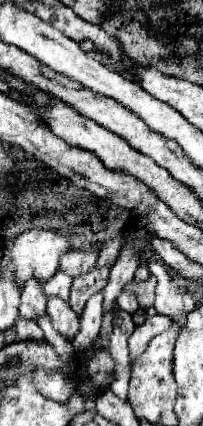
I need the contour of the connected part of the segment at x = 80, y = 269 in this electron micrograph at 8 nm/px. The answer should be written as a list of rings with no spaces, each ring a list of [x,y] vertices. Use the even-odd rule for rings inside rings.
[[[68,251],[68,253],[62,255],[58,269],[68,273],[70,277],[84,275],[96,265],[96,257],[94,255],[98,255],[98,251]],[[88,253],[92,253],[92,255],[88,255]]]

